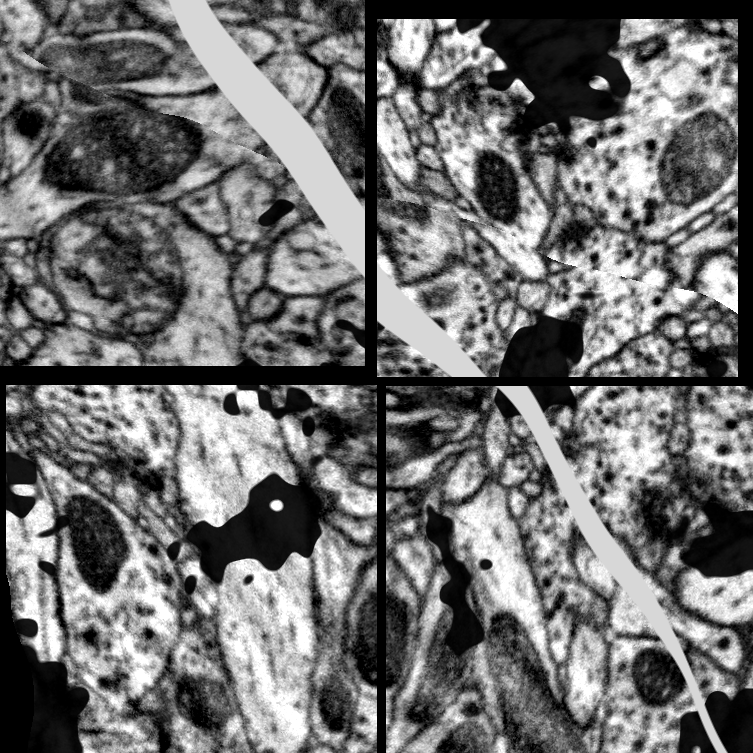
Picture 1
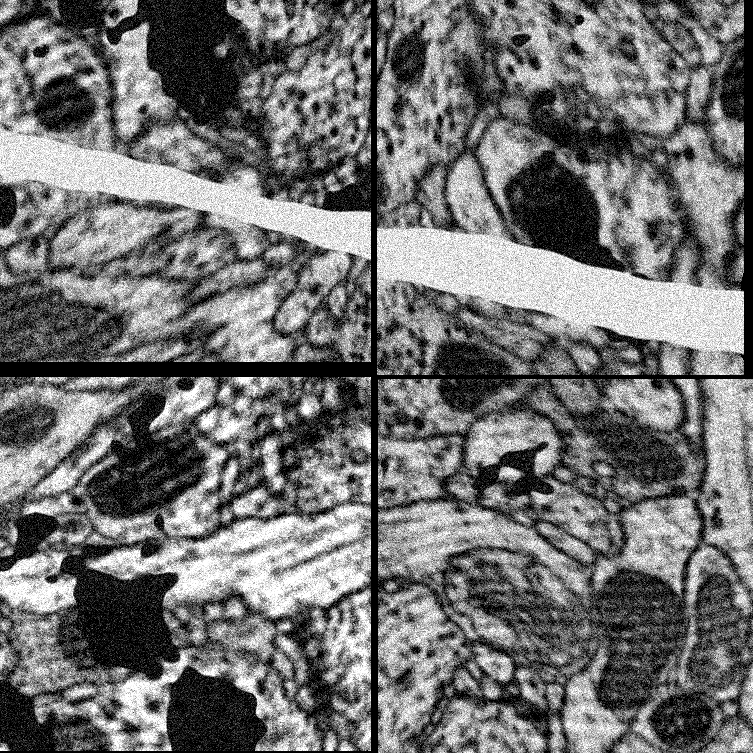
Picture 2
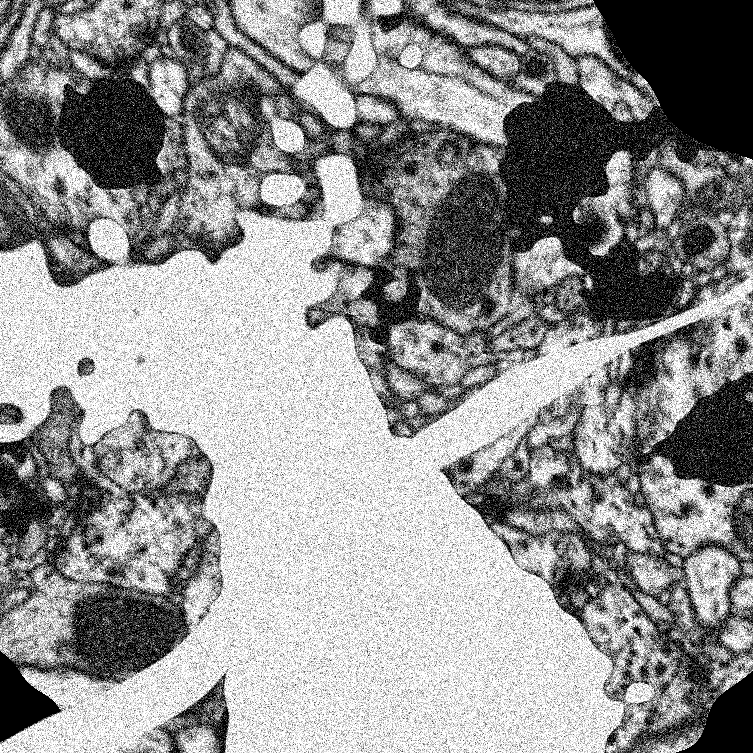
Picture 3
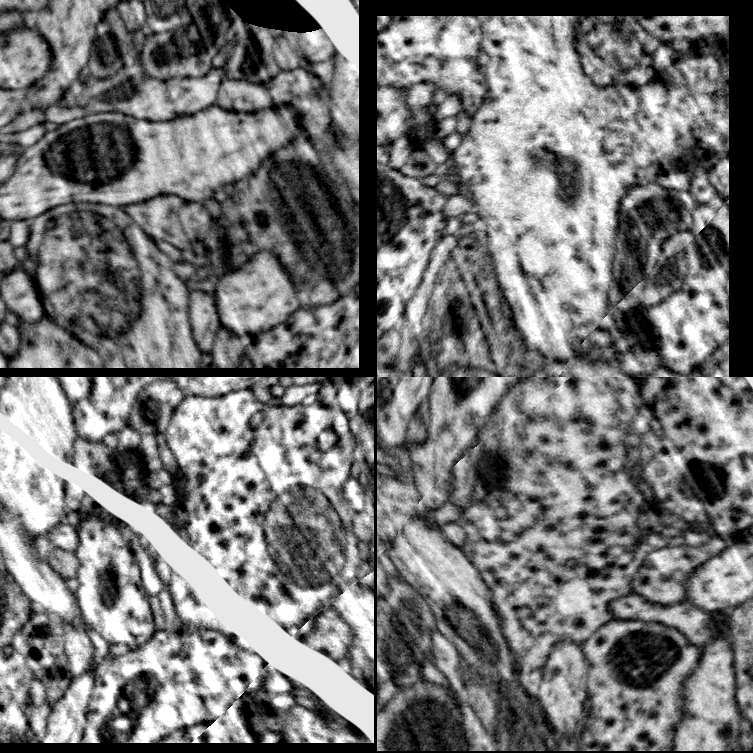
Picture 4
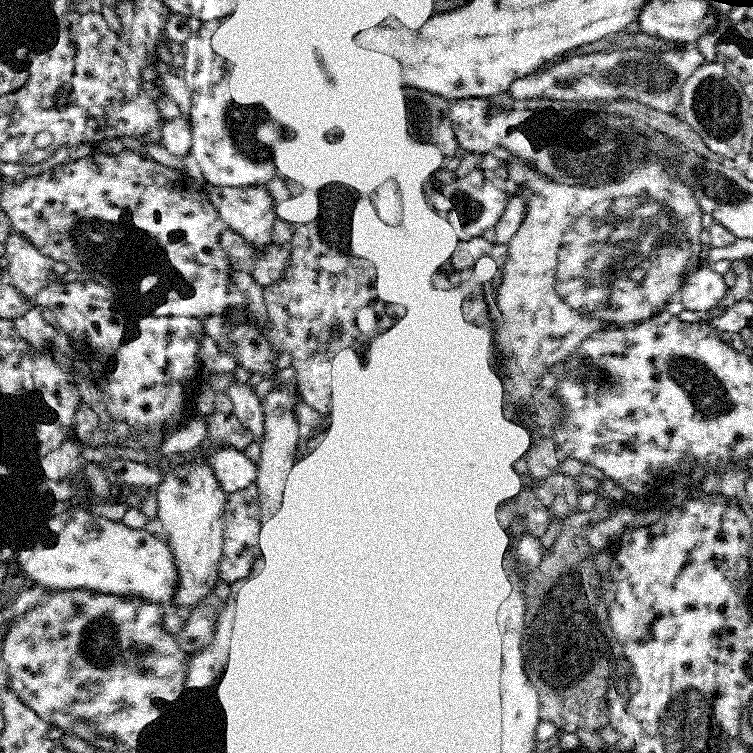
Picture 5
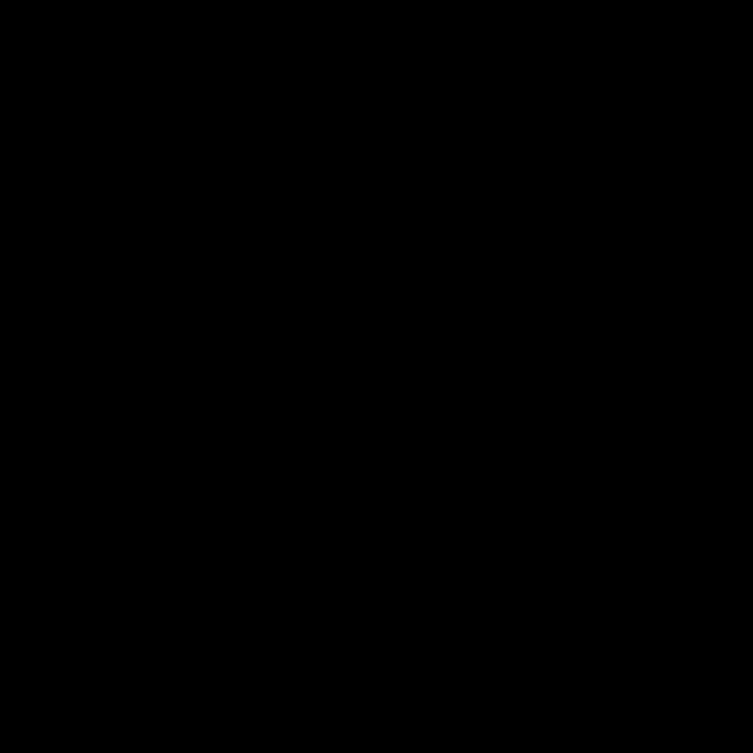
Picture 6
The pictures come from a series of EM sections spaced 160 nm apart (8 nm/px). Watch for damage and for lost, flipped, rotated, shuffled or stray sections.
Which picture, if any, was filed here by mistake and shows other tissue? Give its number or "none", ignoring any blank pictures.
none

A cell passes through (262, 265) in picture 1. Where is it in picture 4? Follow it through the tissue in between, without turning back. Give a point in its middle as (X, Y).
(204, 317)

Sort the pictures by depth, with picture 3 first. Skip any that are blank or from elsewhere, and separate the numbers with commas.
3, 4, 1, 2, 5

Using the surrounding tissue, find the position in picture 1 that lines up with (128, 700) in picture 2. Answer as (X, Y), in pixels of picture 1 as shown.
(147, 665)

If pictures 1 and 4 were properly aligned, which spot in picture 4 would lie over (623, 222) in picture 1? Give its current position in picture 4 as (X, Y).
(243, 588)

